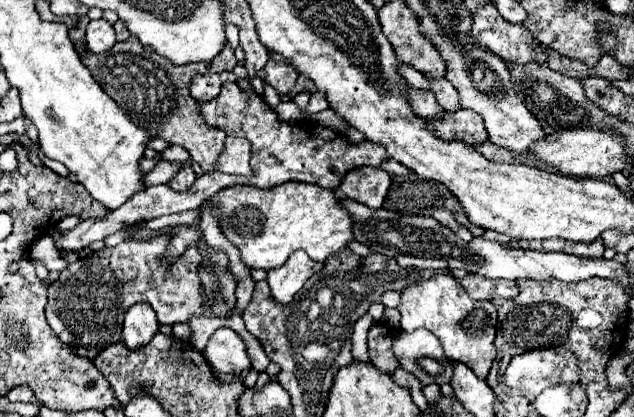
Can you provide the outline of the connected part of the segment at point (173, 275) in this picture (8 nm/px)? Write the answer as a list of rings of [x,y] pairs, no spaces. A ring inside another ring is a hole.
[[[158,234],[150,240],[126,240],[68,264],[60,272],[60,284],[52,282],[48,286],[46,316],[54,334],[78,356],[94,360],[98,352],[120,340],[124,314],[138,302],[148,302],[158,322],[166,326],[188,322],[192,316],[204,316],[208,304],[204,302],[198,278],[200,252],[188,246],[182,256],[168,260],[166,250],[170,242],[172,236],[168,234]]]

